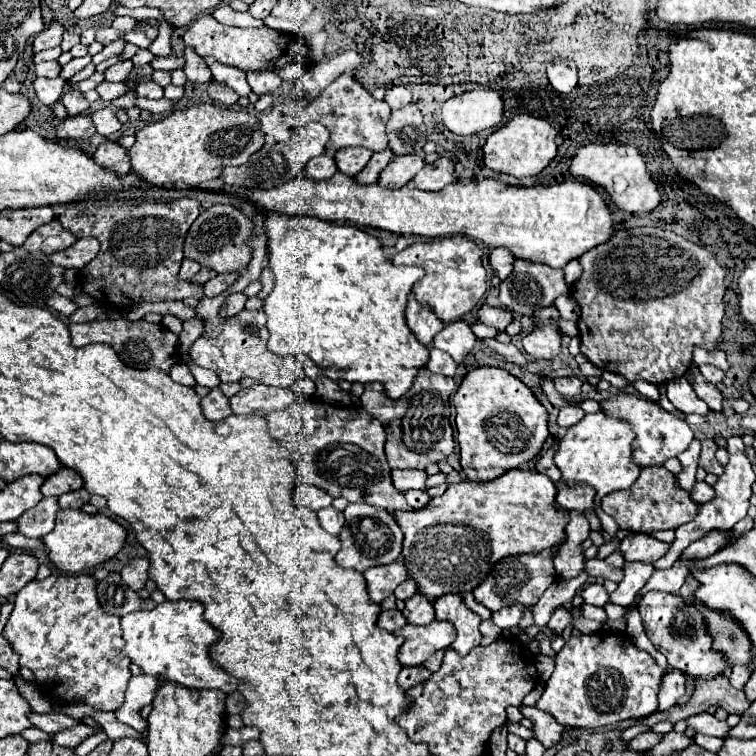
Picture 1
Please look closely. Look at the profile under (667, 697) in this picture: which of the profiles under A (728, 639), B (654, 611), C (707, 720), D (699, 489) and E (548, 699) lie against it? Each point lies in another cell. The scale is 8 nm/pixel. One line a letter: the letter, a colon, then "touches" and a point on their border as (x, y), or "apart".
A: apart
B: touches (679, 670)
C: apart
D: apart
E: touches (658, 690)

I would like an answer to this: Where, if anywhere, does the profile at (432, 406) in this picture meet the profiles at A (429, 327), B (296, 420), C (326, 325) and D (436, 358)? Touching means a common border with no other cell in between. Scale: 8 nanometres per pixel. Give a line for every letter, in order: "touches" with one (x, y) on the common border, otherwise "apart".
A: apart
B: touches (385, 433)
C: touches (385, 391)
D: touches (438, 373)

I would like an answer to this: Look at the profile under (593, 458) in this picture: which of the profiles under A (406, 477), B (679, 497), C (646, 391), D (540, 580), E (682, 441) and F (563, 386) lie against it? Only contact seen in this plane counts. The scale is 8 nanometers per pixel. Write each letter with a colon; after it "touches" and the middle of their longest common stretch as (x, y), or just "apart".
A: apart
B: touches (612, 492)
C: apart
D: apart
E: touches (633, 432)
F: apart

